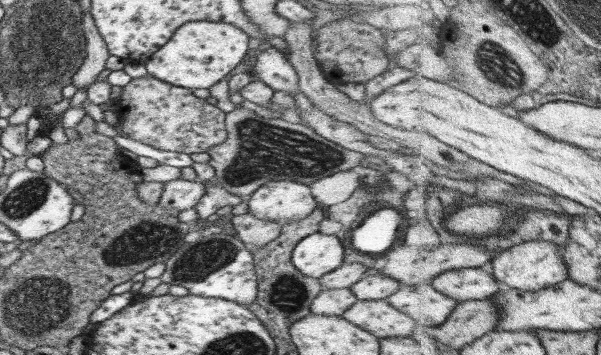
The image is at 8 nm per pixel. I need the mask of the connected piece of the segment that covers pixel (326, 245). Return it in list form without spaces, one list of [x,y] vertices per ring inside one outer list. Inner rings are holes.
[[[314,232],[296,243],[291,262],[301,275],[318,280],[341,266],[343,255],[342,245],[334,235]]]

